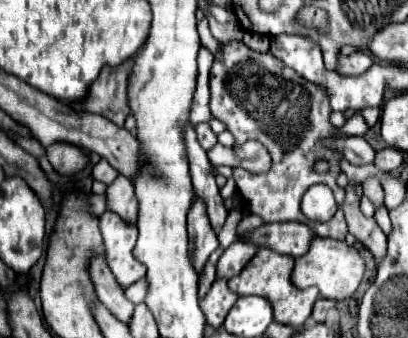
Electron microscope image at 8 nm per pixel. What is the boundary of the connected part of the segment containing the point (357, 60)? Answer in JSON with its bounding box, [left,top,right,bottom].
[336,51,372,75]

